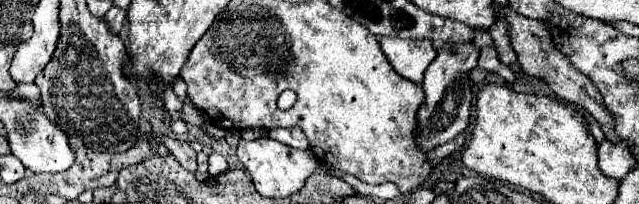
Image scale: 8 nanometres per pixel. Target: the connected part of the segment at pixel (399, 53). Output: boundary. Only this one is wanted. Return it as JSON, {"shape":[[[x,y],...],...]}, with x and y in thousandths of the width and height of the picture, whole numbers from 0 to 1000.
{"shape":[[[606,176],[596,186],[596,245],[615,343],[649,412],[662,402],[662,353],[684,275],[678,216],[668,196],[624,196]]]}

